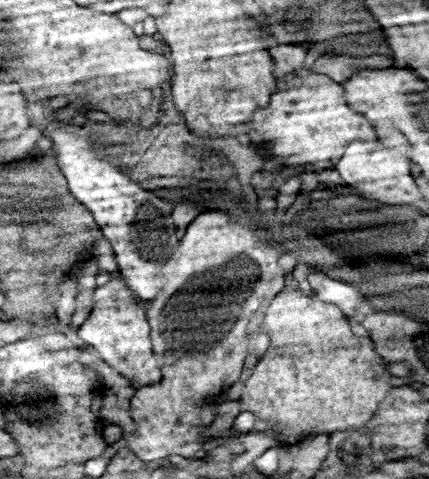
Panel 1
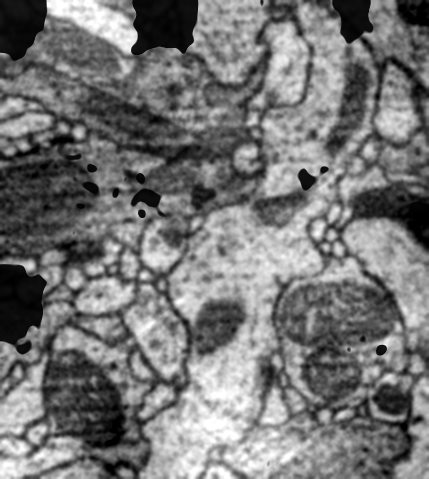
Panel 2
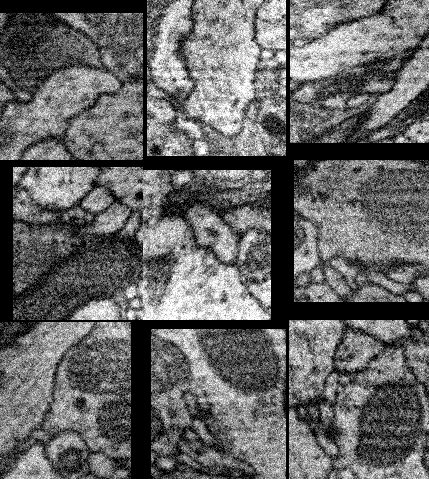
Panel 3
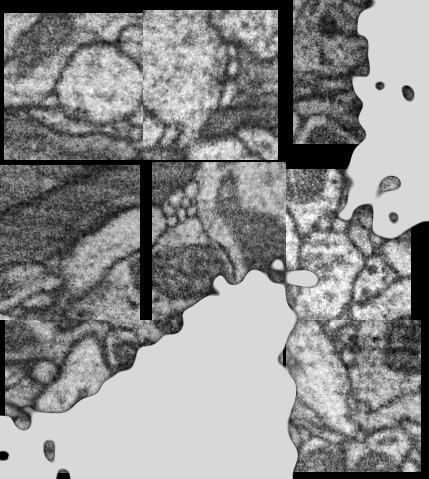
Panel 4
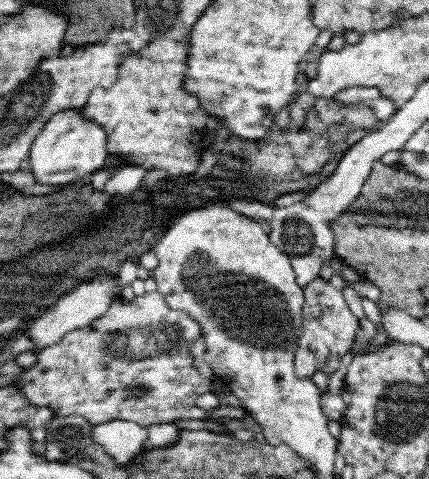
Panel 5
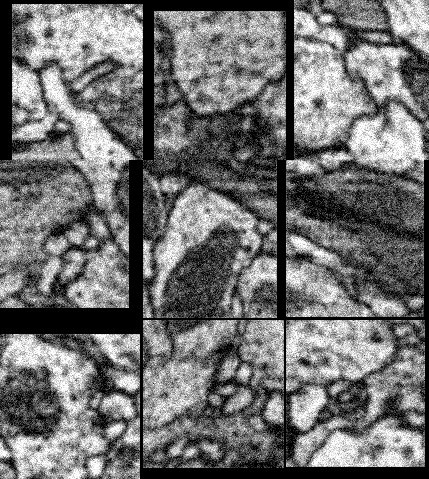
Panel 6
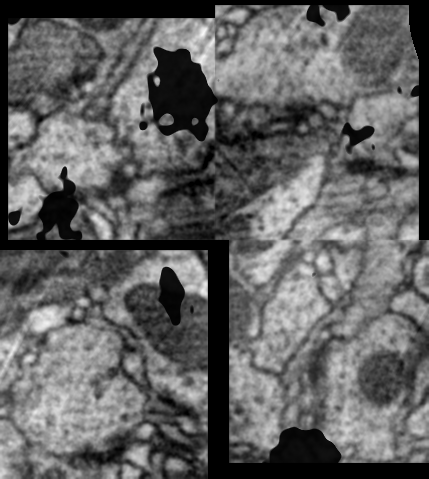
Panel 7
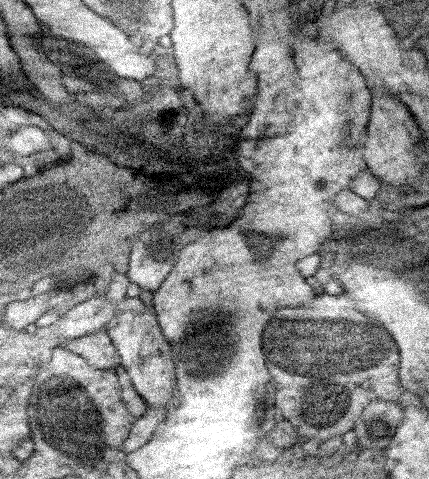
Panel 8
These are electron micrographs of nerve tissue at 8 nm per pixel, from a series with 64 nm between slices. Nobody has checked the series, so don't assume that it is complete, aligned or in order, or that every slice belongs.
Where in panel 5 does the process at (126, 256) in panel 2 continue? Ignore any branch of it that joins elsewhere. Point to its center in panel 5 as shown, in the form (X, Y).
(353, 298)

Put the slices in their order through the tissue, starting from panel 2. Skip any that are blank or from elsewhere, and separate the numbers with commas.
2, 8, 3, 4, 5, 6, 1, 7

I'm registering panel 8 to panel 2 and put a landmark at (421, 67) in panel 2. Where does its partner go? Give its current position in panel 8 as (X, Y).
(411, 90)

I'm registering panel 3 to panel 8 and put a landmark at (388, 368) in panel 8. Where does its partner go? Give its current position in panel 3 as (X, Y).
(64, 392)

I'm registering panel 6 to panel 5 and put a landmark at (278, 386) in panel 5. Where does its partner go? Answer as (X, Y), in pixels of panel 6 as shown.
(187, 363)

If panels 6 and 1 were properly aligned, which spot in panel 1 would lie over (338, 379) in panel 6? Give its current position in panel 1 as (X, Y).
(340, 426)

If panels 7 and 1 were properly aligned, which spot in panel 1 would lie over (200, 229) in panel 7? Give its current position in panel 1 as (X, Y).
(199, 193)

